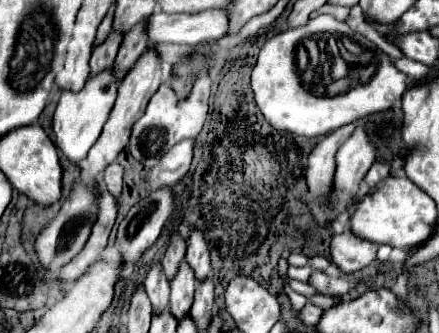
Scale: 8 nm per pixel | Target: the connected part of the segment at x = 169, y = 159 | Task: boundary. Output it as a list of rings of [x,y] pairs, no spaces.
[[[195,140],[179,142],[177,146],[167,150],[167,154],[163,154],[159,166],[153,166],[147,172],[145,180],[153,186],[153,190],[159,190],[159,186],[175,186],[187,174],[193,158],[193,142]]]

